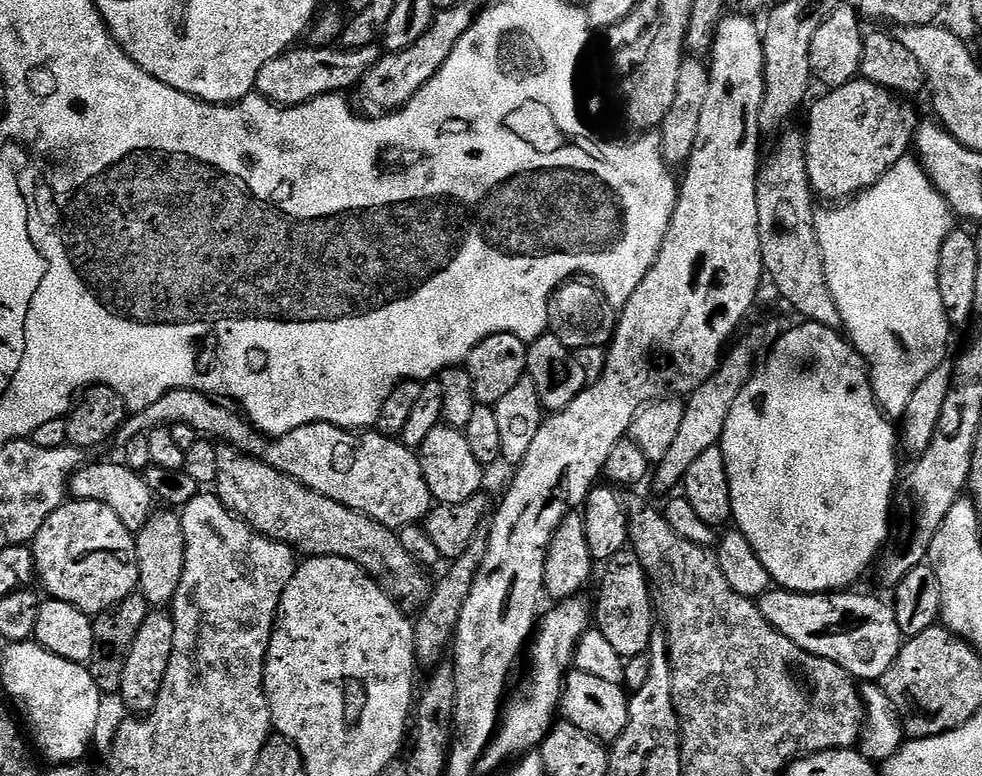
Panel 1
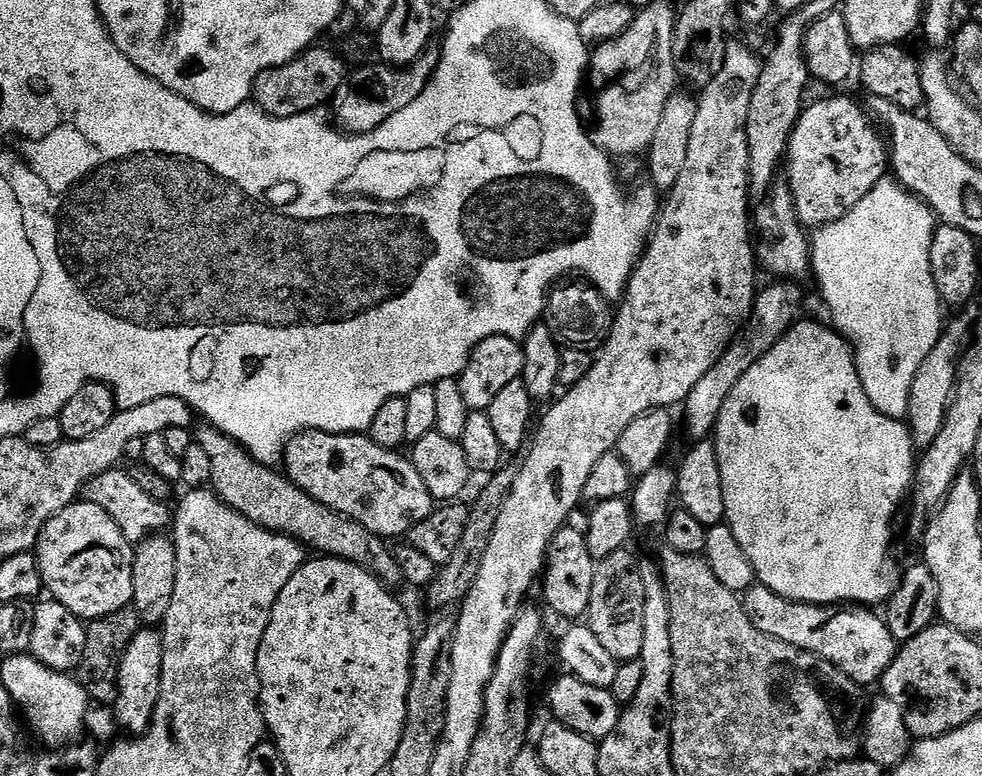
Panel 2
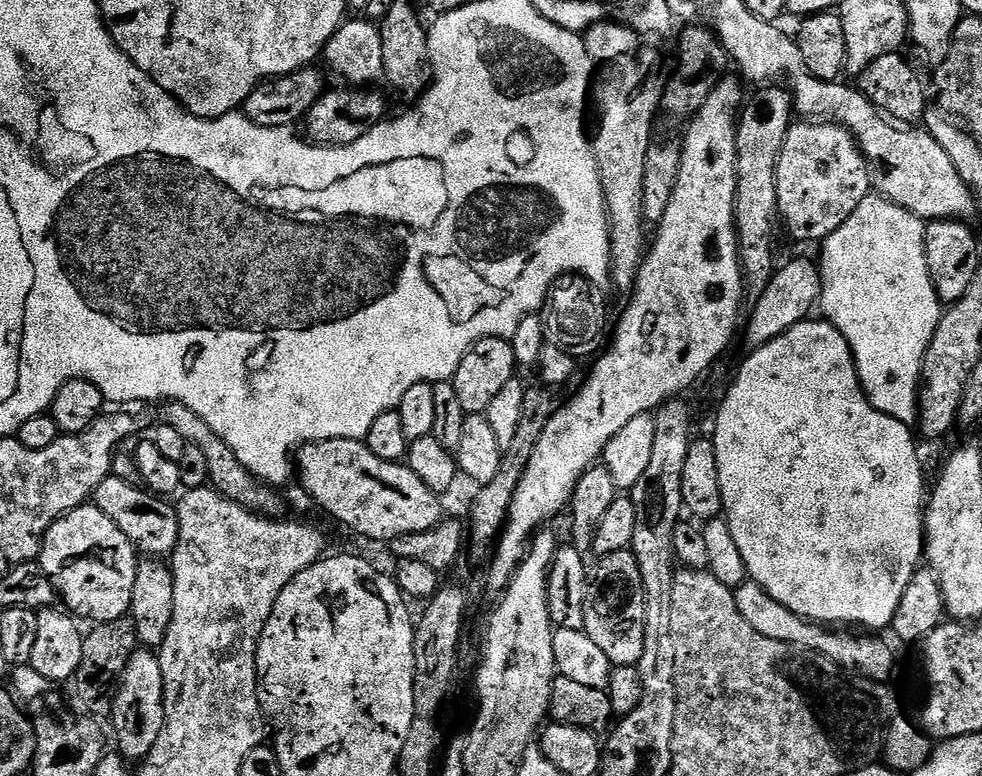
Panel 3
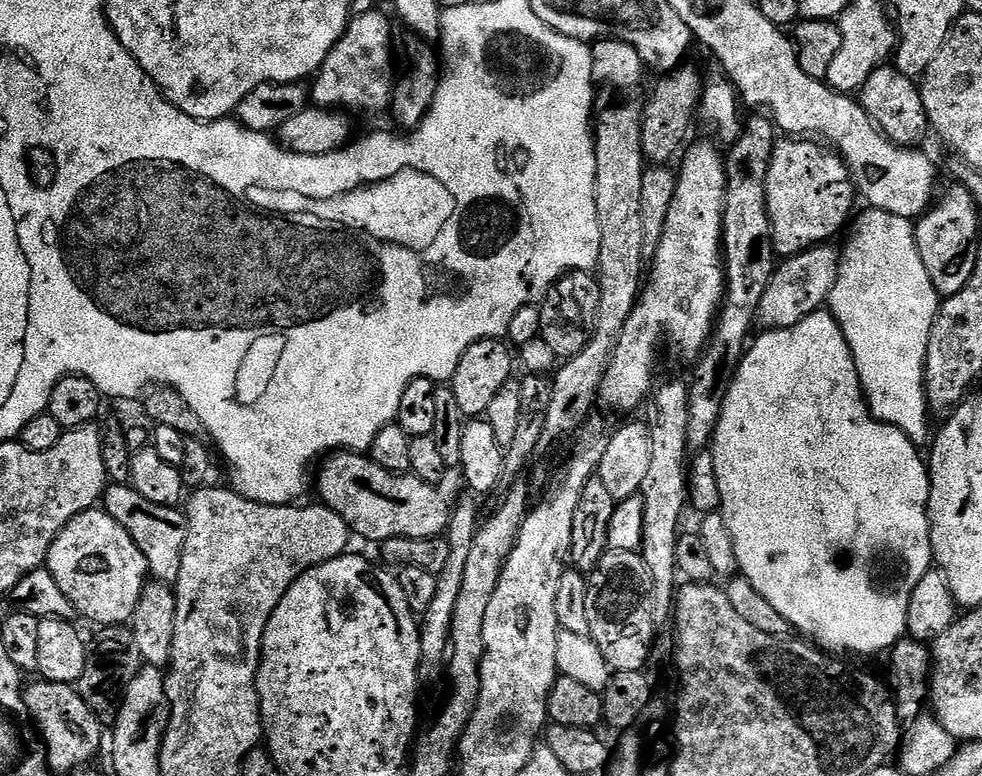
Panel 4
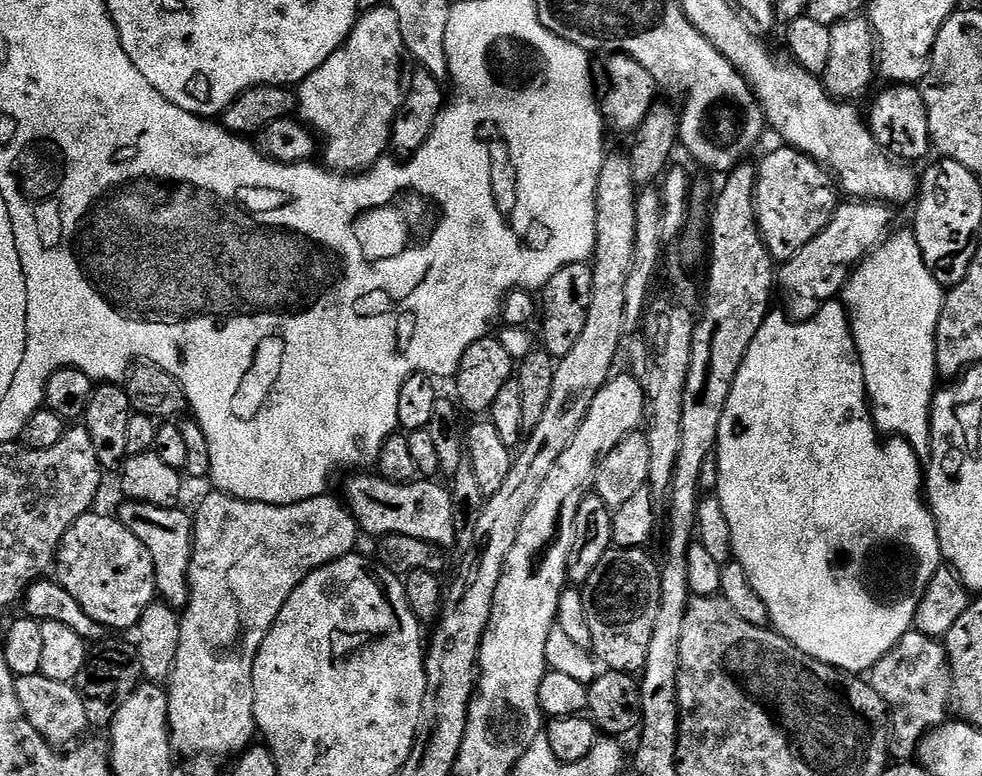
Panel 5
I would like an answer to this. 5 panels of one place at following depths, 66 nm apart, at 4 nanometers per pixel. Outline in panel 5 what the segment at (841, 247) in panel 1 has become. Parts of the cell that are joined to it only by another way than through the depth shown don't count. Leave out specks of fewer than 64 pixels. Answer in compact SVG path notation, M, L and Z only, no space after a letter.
M908 230L898 232L856 265L844 285L842 303L852 322L872 421L881 433L901 436L924 458L932 443L932 398L938 391L936 331L946 292L926 270L916 237Z

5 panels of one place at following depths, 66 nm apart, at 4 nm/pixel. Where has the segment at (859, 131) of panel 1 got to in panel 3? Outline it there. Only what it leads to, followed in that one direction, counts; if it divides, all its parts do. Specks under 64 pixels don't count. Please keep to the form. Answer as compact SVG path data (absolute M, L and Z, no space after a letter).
M796 122L788 129L782 146L776 182L783 231L785 228L796 240L822 242L868 197L872 174L859 144L843 124Z

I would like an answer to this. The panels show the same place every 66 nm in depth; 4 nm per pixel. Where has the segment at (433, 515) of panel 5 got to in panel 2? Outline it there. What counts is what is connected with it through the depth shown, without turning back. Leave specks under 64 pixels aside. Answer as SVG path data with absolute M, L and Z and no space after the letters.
M297 432L284 445L283 471L310 498L366 526L375 536L407 537L408 531L434 510L434 501L422 474L407 455L378 446L367 434Z

